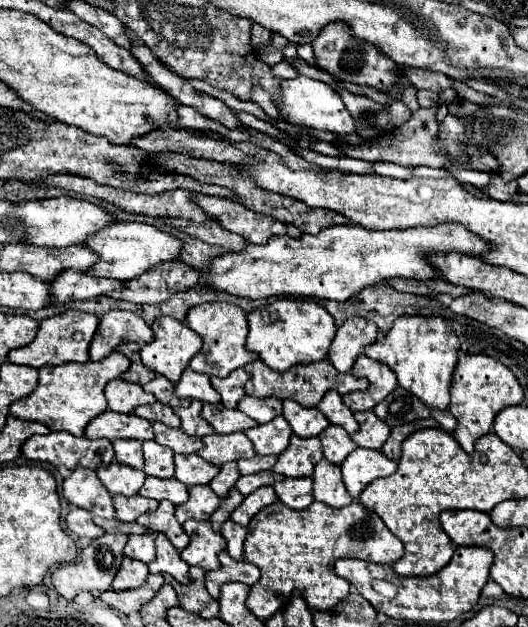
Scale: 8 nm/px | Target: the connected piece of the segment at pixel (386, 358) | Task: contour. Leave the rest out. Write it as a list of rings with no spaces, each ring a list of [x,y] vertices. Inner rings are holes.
[[[400,317],[392,329],[384,335],[382,341],[376,341],[364,349],[364,353],[380,363],[386,363],[396,375],[398,383],[412,391],[422,403],[436,409],[448,409],[450,405],[450,387],[454,369],[458,363],[460,343],[442,317]]]

